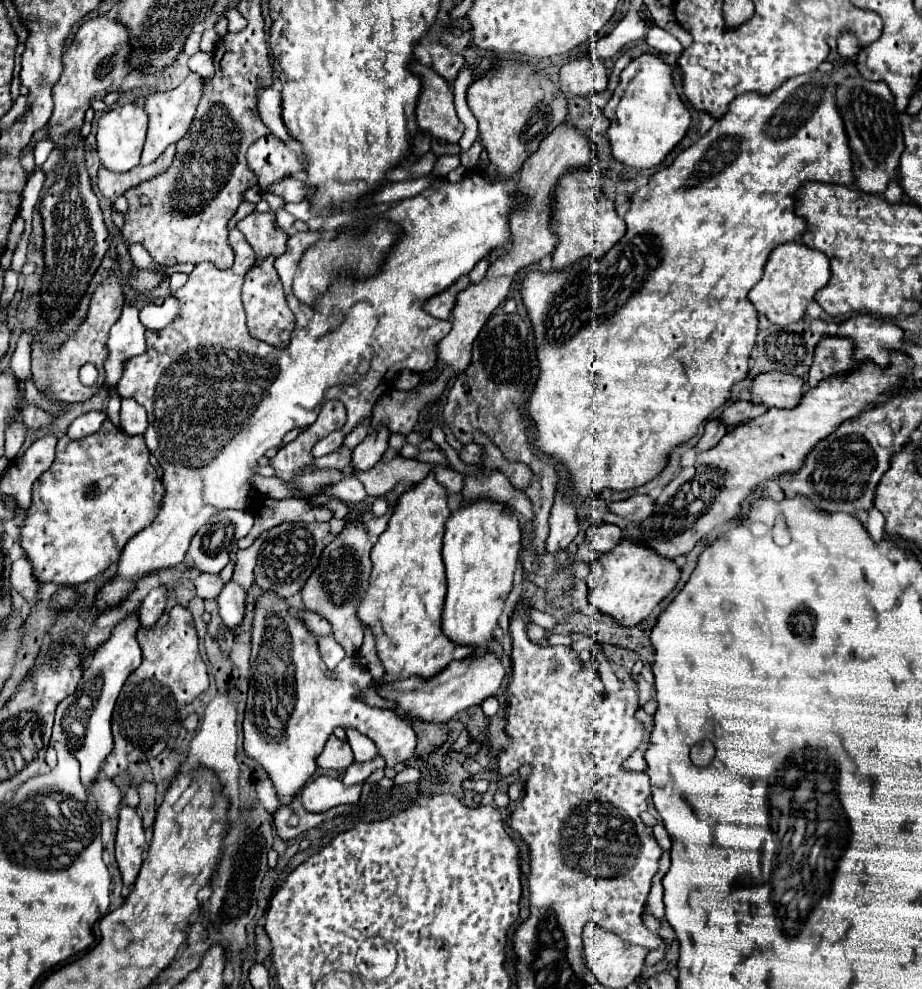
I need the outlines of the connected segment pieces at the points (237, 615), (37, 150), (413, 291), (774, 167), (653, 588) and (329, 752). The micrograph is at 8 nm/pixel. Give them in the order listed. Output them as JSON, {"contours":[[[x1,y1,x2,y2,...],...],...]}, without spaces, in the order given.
{"contours":[[[226,583,222,593,218,595,220,617,228,629,236,629,244,621,244,597,246,591,236,583]],[[42,139,42,141,36,143,36,147,34,147,34,157,36,157,36,167,38,167,38,169,40,169,42,163,48,159,48,155,50,155,52,149,54,149,54,145,52,145,48,139]],[[472,171,466,173,460,183,434,179,420,195,404,199,380,215,400,227,394,249,390,247,386,263,382,263,382,271,378,271,378,275,370,275,370,279,354,279,354,283,350,283,350,279,338,279,338,283,330,287,330,295,322,295,322,299,318,299,318,307,306,307,306,303,298,303,298,299,294,299,292,279,298,271,298,263,306,247,312,247,318,239,334,239,342,227,332,231,322,229,292,235,288,239,288,251,274,263,284,285,288,305,296,315,296,329,288,349,270,347,268,343,250,337,246,329,240,289,256,257,238,229,232,229,228,235,228,243,236,255,236,261,230,269,220,271,212,263,196,265,186,285,174,293,174,297,180,301,180,313,164,329,146,331,146,351,126,363,124,375,118,383,120,397,136,399,148,413,148,429,144,431,144,439,150,453,156,455,164,471,166,491,154,521,126,543,118,563,118,575,100,591,98,607,124,601,134,589,134,583,158,567,164,569,182,563,192,535,220,509,234,507,248,511,248,507,256,503,254,487,250,483,256,461,264,457,270,447,282,447,282,437,288,431,312,425,322,403,326,401,328,389,330,399,340,399,346,405,348,421,340,431,334,431,318,441,318,447,314,447,314,457,328,455,342,447,344,437,362,421,372,417,372,405,384,393,384,381,392,381,402,369,410,369,414,373,426,373,434,369,436,345,450,333,452,323,428,317,422,305,432,295,448,289,458,277,470,273,474,265,492,249,506,247,510,243,508,213,514,211,520,201,518,197,506,195,504,191,504,179,490,183,482,173]],[[812,71,788,79,780,89,766,97,758,93,744,93,736,97,730,105,730,111,722,119,718,119,706,135,702,135,692,147,682,151,670,167,652,175,650,183,630,197,630,209,624,217,626,235,606,255,602,255,602,259,586,257,574,263,574,267,566,267,566,271,528,271,524,281,520,283,520,295,534,329,538,361,538,379,526,405,528,417,532,419,536,429,534,445,566,467,572,491,578,497,594,497,600,495,604,489,630,491,652,481,668,465,672,449,692,439,698,433,698,427,730,399,732,385,748,377,748,359,756,345,758,333,758,313,748,301,748,291,762,279,762,269,770,251,780,243,800,237,806,231,804,219,794,213,794,191,806,181,854,187,850,147,844,133,842,117,836,111,836,87,834,83,826,81,826,73]],[[622,541,590,566,586,577,588,601,618,625,638,625,676,587,680,571,672,559,664,559,638,543]],[[328,739,324,751,318,757,318,767,322,769,346,769,346,741]]]}

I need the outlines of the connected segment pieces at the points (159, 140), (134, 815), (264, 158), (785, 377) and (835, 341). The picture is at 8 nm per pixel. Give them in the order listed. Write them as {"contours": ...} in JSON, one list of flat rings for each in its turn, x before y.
{"contours":[[[190,73,180,83,180,87,166,91,166,93,152,93,152,95,146,97,144,109,148,113,148,137,146,137,146,145,144,145,144,151,142,151,140,165,150,165,152,161,158,159,158,155,162,155,162,151,168,145,180,141,186,135,186,131,190,129,190,123,194,119,200,95,202,95,202,77,196,75,196,73]],[[122,807,116,833,116,861,124,885,134,885,144,855,144,827,138,809]],[[274,135,254,141,246,153,246,159,248,167,258,175,262,191,270,187,270,183,284,179,284,175,294,175,304,169,304,163,296,151]],[[772,371,772,373,758,375,752,383,752,403,792,409,800,403,804,395,802,385,804,381,800,377,794,377,788,373]],[[840,335,824,337,816,345,808,385,816,387,828,377,850,373,850,369,854,369,854,341]]]}

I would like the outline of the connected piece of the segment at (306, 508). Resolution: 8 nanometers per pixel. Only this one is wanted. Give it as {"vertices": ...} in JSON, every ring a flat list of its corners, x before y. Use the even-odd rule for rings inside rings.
{"vertices":[[266,499,266,503,260,507,260,511,256,513,256,521,254,527,250,529,250,535,246,535,246,539,240,539,238,549,246,549,250,547,264,531,280,525,280,523,294,523,294,521,304,521,304,523,312,523,312,521,330,521,334,517,332,509,320,505,314,507,308,499]]}

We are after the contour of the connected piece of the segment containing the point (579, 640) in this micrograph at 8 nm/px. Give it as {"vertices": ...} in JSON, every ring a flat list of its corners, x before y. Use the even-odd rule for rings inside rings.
{"vertices":[[570,635,572,637,572,649,577,653,578,657,582,659,582,661,586,661,588,665,593,665,592,661,594,657,600,657,600,655,604,655,602,653,602,647,598,645,598,643,594,643,592,639,588,639,586,635],[590,651,592,651,592,655,594,657,590,657]]}

